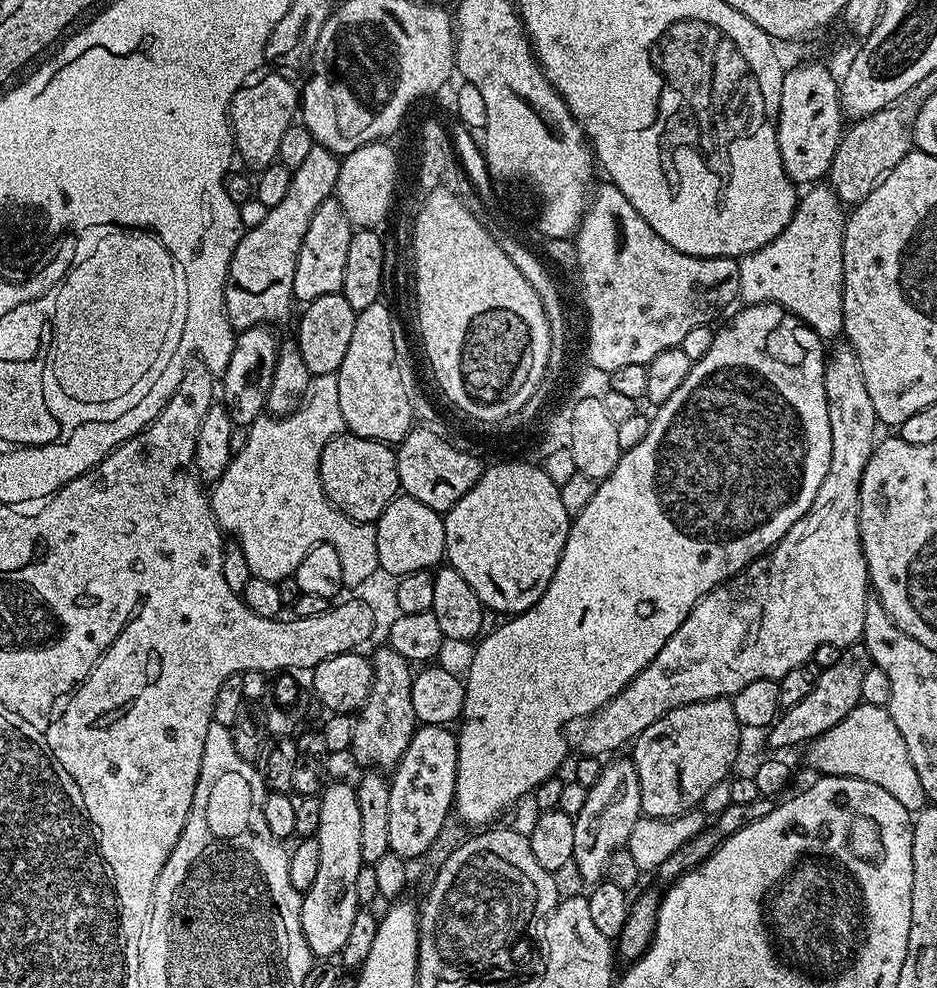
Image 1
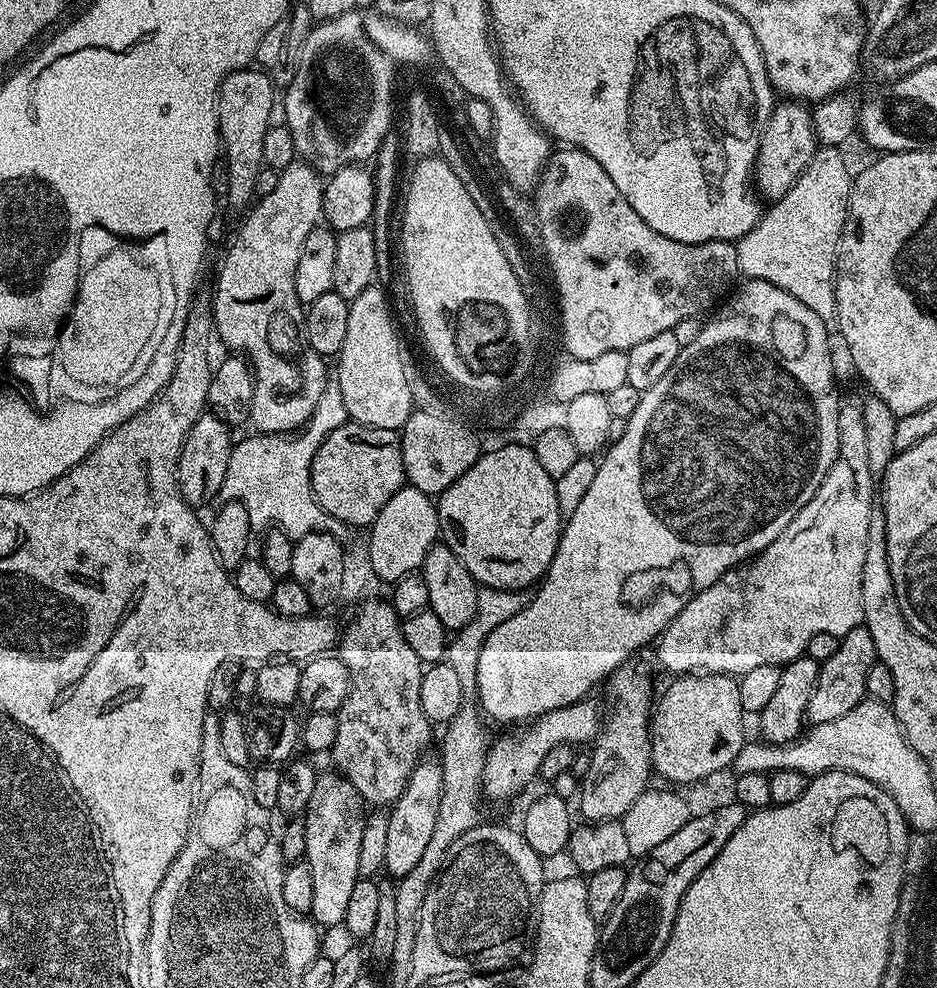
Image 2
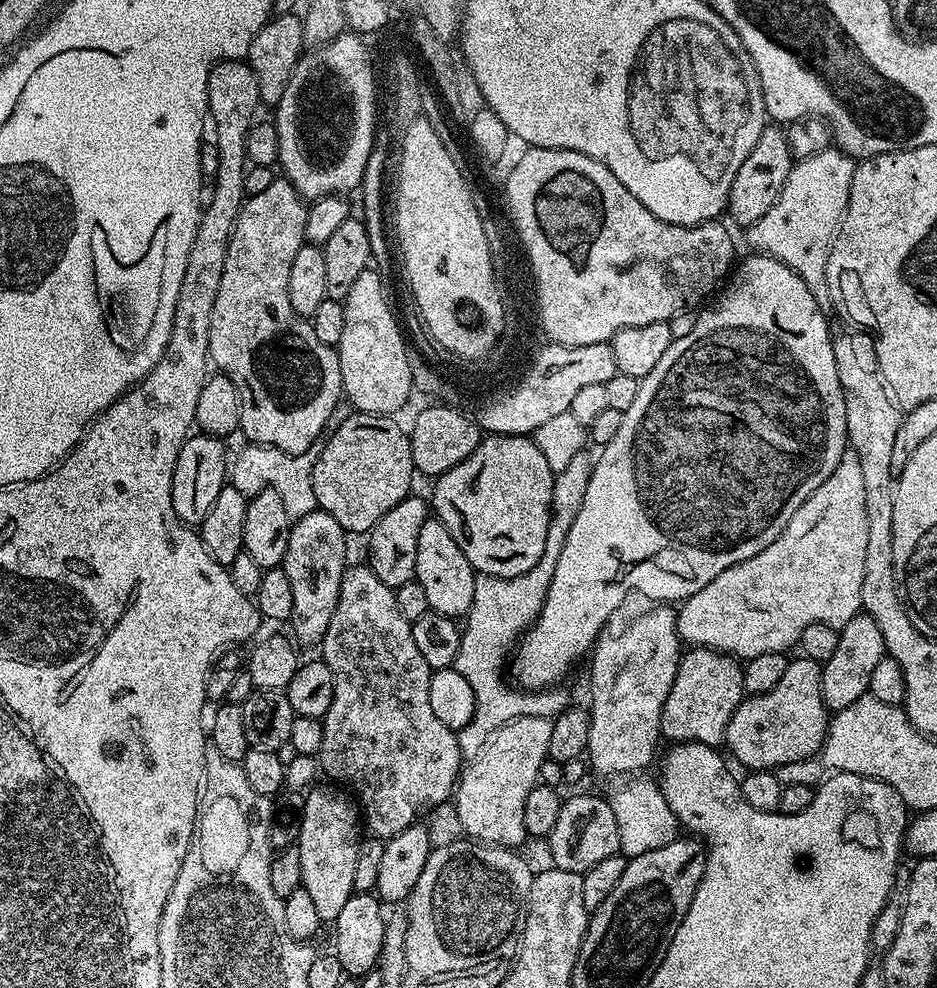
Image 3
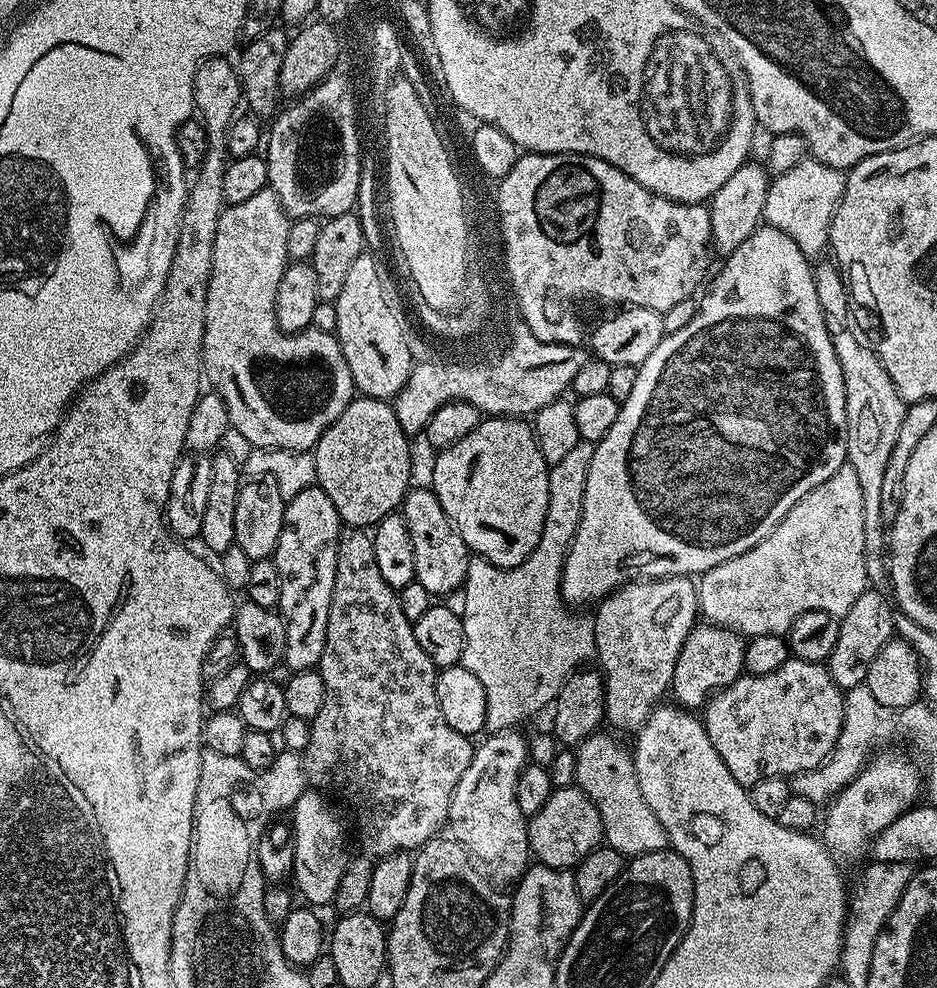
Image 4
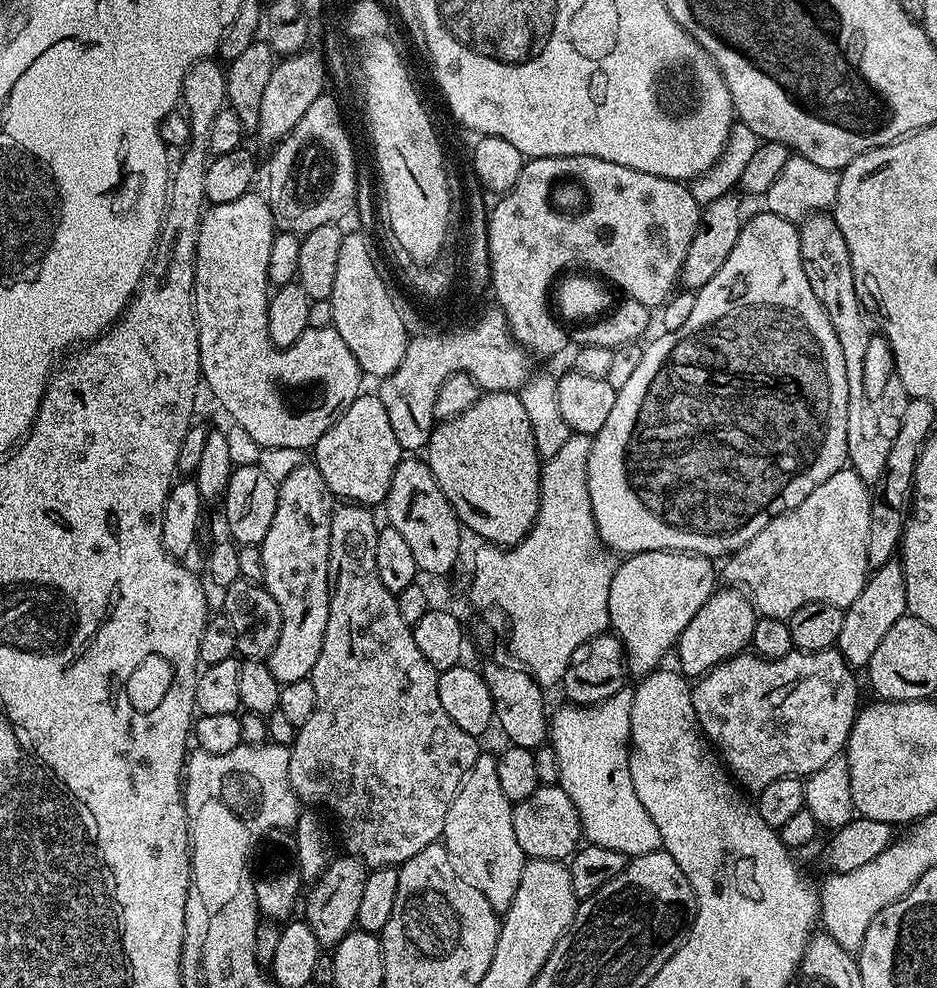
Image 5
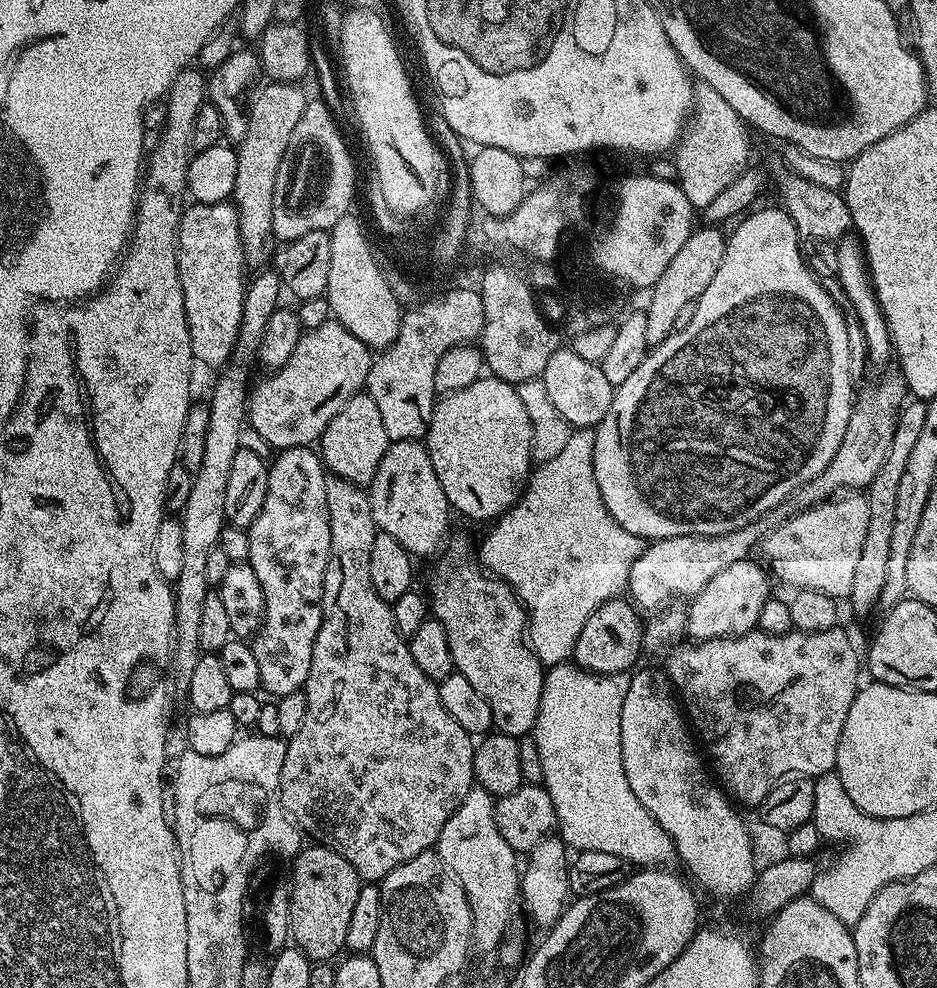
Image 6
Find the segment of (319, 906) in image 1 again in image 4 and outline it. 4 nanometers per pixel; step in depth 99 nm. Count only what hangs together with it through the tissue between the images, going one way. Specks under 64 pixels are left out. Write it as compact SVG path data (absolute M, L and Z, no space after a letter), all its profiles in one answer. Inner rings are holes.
M306 788L296 799L290 814L295 834L295 866L292 880L309 905L330 904L336 897L348 861L342 824L319 789Z

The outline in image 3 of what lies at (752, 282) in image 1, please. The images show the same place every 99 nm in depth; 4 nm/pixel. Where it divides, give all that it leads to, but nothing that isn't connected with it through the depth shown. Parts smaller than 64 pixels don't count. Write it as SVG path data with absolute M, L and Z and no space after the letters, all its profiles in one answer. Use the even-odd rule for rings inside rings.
M829 146L818 154L810 154L810 158L795 161L786 178L786 186L782 186L782 194L778 194L774 206L770 206L770 210L766 210L766 214L762 214L762 218L758 218L758 222L746 232L748 244L752 247L749 249L778 258L783 264L790 266L790 270L797 272L802 282L806 282L818 306L825 310L831 309L832 300L834 304L834 292L828 282L828 251L832 248L836 230L840 226L840 220L848 205L850 182L854 182L856 166L857 161L853 157L847 156L835 146Z

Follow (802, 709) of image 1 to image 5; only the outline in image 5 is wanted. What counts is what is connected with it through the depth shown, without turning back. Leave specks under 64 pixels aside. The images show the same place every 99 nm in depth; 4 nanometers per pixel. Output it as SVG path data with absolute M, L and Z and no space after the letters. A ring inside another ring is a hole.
M893 558L869 575L868 581L862 586L862 594L858 594L851 606L844 609L842 634L838 634L835 642L844 661L854 670L867 669L870 658L874 658L874 650L878 650L882 638L886 638L890 626L905 616L907 610L904 567L899 559Z

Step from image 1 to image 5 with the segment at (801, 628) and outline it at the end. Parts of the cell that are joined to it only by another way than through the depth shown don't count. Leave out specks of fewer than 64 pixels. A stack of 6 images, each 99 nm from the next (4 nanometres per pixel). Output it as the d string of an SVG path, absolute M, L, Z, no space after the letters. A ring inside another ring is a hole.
M845 466L830 474L822 486L810 490L798 506L774 518L750 542L738 552L733 552L722 564L722 576L729 585L742 585L760 616L787 620L802 606L810 602L826 602L839 608L849 608L862 594L862 586L870 575L866 558L866 534L870 534L873 493L865 480L850 466ZM481 754L460 783L454 802L450 802L450 810L446 810L446 826L442 837L442 843L447 846L459 871L475 888L482 890L482 894L486 894L486 902L490 902L497 914L507 912L514 902L514 894L518 894L518 882L522 882L522 870L526 863L522 847L518 846L514 836L512 808L512 803L506 798L506 794L502 794L502 786L498 783L496 756Z

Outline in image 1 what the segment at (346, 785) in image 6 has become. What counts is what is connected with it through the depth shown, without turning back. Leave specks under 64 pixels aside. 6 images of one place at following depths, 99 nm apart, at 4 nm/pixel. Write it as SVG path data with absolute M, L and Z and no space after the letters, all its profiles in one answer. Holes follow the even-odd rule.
M380 646L371 653L370 663L372 665L372 688L368 691L368 697L359 712L355 713L352 721L352 742L350 745L350 756L353 756L364 766L375 766L377 769L395 769L396 763L406 754L406 746L410 746L410 738L416 733L418 721L414 714L414 698L412 697L412 677L414 675L409 661L402 658L402 654L395 652L393 648Z

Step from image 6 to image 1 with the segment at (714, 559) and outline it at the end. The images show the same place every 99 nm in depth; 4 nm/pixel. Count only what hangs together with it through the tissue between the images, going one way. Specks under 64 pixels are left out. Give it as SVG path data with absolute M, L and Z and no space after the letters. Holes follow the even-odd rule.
M620 758L609 759L601 767L598 778L588 788L586 804L574 817L572 864L588 886L595 886L605 879L615 852L627 845L630 830L634 830L634 826L640 821L642 815L638 774L634 770L632 761L628 758L616 759Z

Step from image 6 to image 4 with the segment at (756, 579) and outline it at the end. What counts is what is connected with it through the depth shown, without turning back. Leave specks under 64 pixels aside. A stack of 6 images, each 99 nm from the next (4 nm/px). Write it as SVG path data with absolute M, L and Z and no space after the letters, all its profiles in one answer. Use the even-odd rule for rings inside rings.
M707 622L697 623L686 642L682 642L682 654L678 654L678 662L674 666L671 699L681 708L703 709L715 692L733 684L744 672L745 643L745 637L732 628Z

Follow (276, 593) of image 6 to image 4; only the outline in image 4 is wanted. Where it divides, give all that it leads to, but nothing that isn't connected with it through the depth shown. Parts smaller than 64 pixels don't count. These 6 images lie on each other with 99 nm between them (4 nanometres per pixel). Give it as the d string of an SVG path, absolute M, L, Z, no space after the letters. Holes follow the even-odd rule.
M318 486L303 488L285 503L284 525L274 561L281 584L278 611L286 626L283 663L289 664L292 672L315 669L322 658L341 535L342 521L338 510L334 510L334 502L330 502Z

